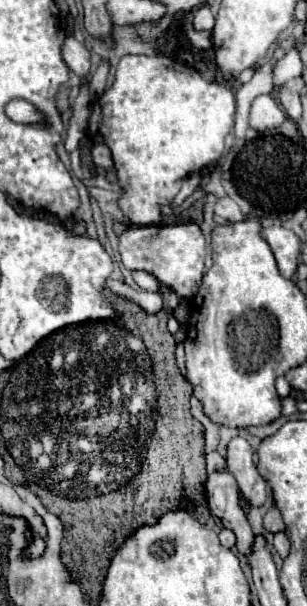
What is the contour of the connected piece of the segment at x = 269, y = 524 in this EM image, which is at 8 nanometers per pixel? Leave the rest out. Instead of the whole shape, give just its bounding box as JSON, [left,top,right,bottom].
[264,507,286,533]

